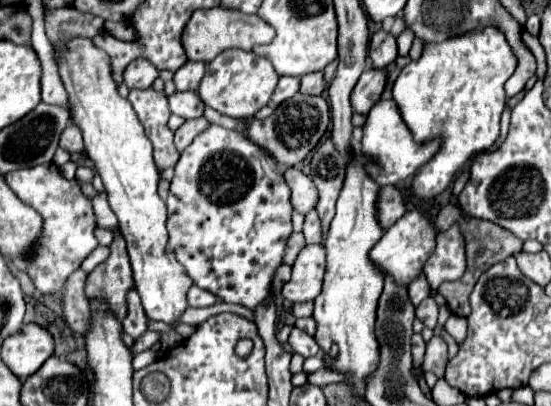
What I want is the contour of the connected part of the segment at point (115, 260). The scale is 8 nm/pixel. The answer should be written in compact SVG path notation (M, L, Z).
M115 234L115 242L109 248L111 256L89 274L85 296L91 296L91 292L107 292L111 308L115 308L115 314L123 320L127 316L127 294L135 288L135 282L127 260L127 248L123 248L123 236Z

